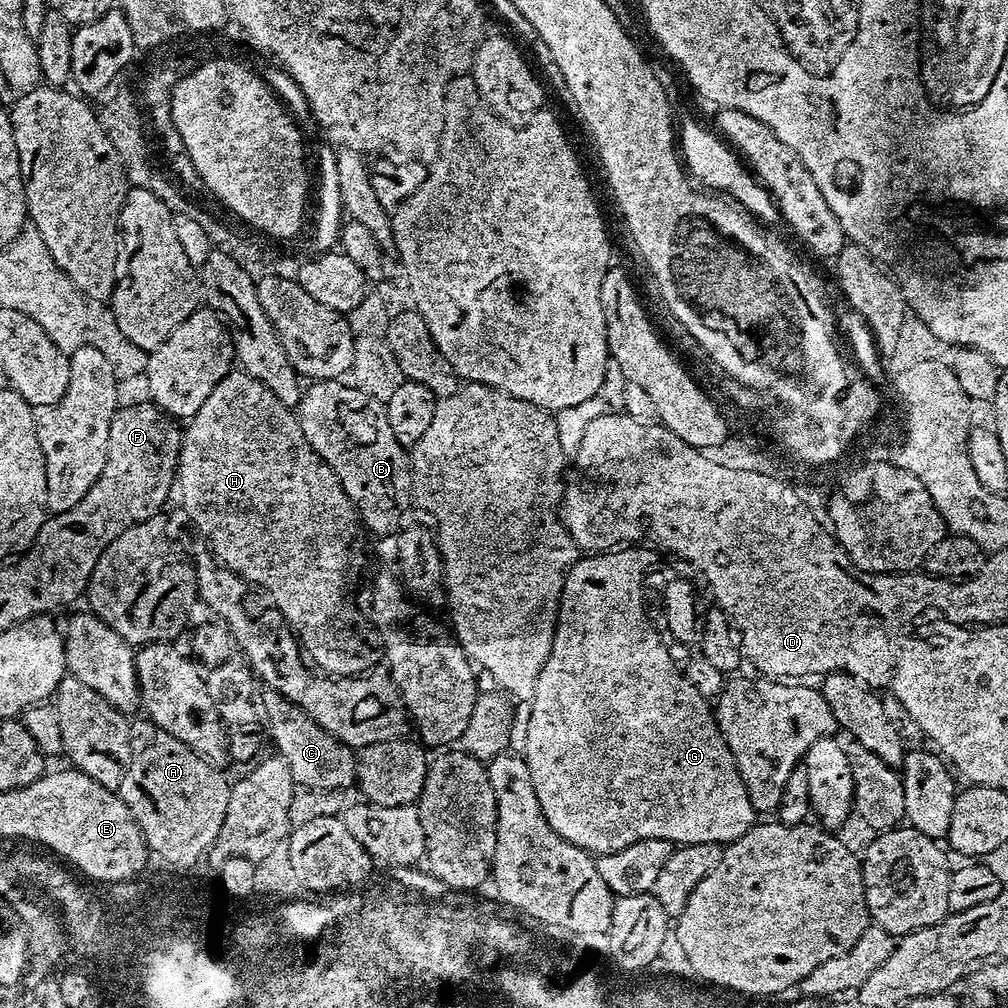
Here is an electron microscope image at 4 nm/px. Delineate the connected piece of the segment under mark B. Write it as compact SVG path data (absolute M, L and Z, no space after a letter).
M343 379L309 383L298 405L298 419L306 442L334 470L356 509L359 523L379 534L391 533L408 504L410 508L413 503L410 456L405 445L394 438L394 430L386 422L384 405L385 401L362 394L362 390Z

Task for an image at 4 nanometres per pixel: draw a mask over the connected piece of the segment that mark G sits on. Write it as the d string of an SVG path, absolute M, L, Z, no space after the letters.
M621 546L599 554L588 554L592 556L585 560L584 557L577 559L565 572L560 605L556 611L554 638L550 654L534 686L530 701L530 730L526 730L526 750L522 754L524 761L528 763L530 782L534 782L534 794L538 794L538 806L542 806L546 822L550 822L550 826L563 840L596 856L626 850L626 846L634 846L634 842L642 842L646 838L662 838L670 841L673 846L698 842L727 846L742 838L742 834L752 829L758 820L758 813L752 809L734 758L716 725L714 708L709 697L698 694L698 690L694 690L694 686L686 682L683 671L672 661L667 646L656 637L657 629L650 623L650 616L644 613L644 600L640 597L639 584L643 582L644 571L648 568L648 552L640 547L644 546Z

